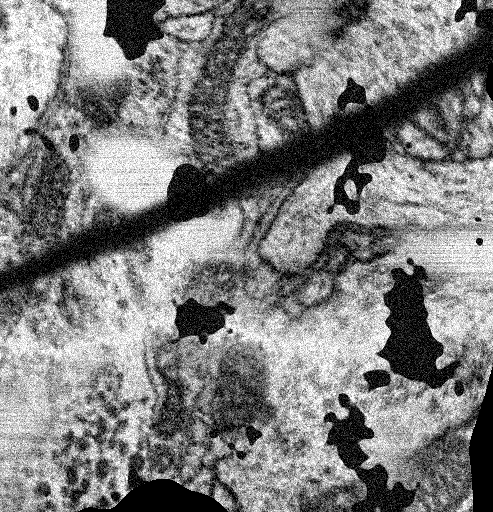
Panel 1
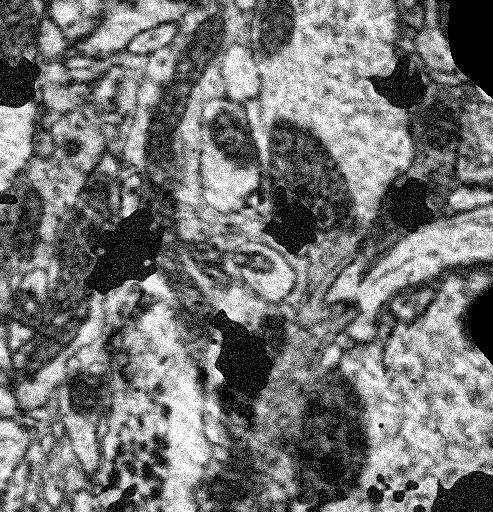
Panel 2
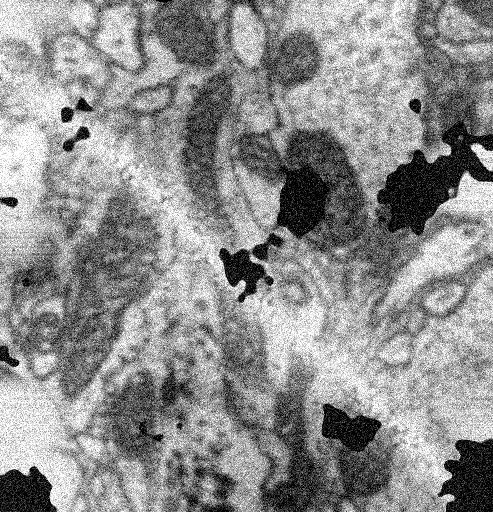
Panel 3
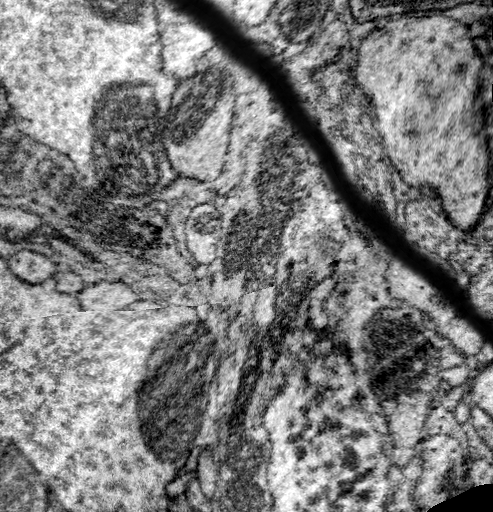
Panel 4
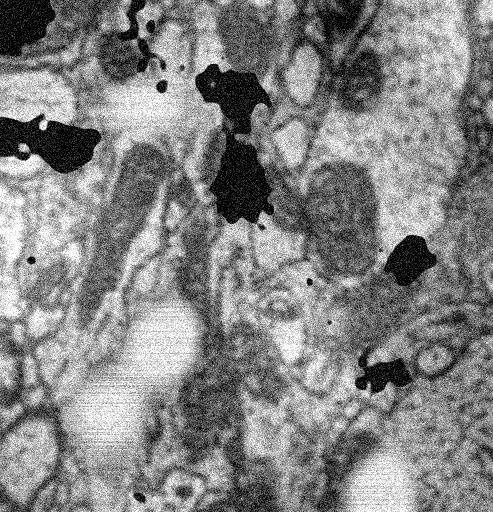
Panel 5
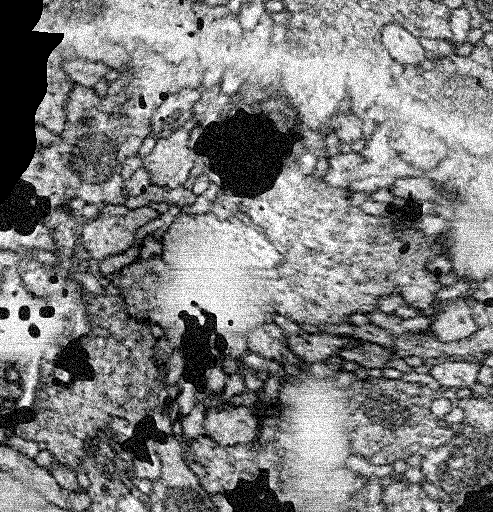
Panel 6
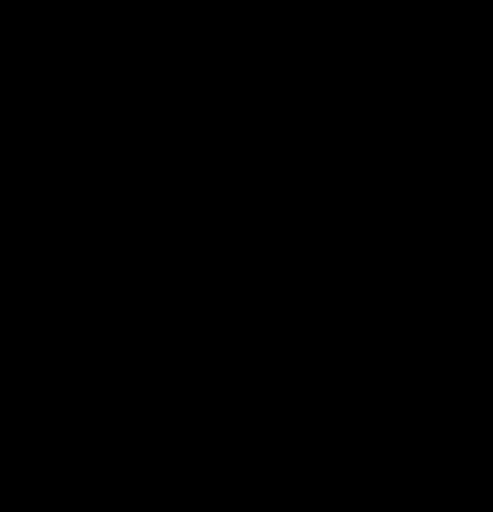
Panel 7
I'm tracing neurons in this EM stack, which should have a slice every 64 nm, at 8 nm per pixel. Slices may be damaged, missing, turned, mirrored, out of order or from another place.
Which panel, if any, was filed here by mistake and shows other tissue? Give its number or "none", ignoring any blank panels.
6

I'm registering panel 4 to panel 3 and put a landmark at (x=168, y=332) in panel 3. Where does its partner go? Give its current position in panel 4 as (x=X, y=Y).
(x=368, y=273)

